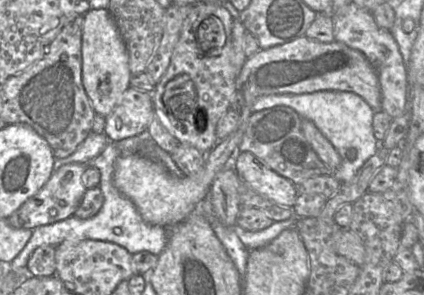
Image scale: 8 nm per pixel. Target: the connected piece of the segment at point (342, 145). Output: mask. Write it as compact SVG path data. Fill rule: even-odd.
M317 91L304 94L271 94L258 97L251 107L251 112L284 106L296 111L302 118L310 120L328 139L342 158L341 165L333 176L341 183L350 181L379 148L379 141L373 133L375 111L359 95L344 91ZM350 148L357 151L355 160L348 160L346 153Z

